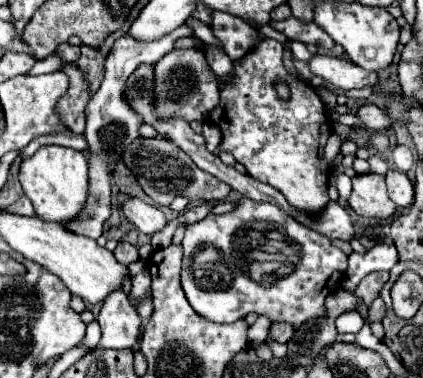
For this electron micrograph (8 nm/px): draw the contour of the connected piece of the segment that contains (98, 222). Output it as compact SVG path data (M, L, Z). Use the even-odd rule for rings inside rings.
M179 26L175 32L163 36L161 40L153 42L139 42L131 40L131 36L121 36L115 40L111 52L107 54L105 60L105 78L101 82L99 92L89 100L85 114L87 114L87 128L85 136L89 142L91 158L89 158L89 202L87 202L87 212L79 220L73 220L71 224L65 224L69 230L79 232L89 238L99 238L103 222L111 216L111 188L109 188L109 170L113 168L113 162L119 158L119 154L127 148L127 144L135 138L139 138L137 128L143 124L143 120L127 106L123 100L125 92L125 82L127 76L141 64L141 62L159 62L167 52L173 50L173 42L177 38L191 36L191 30L187 26Z

